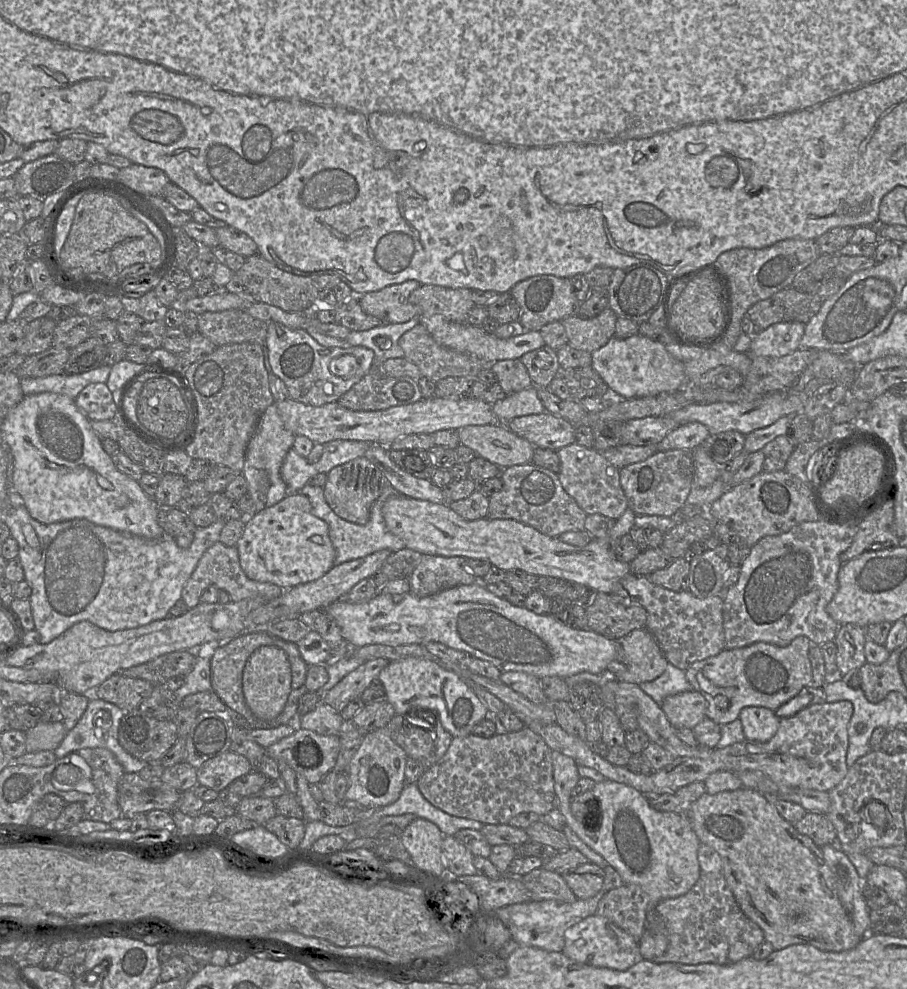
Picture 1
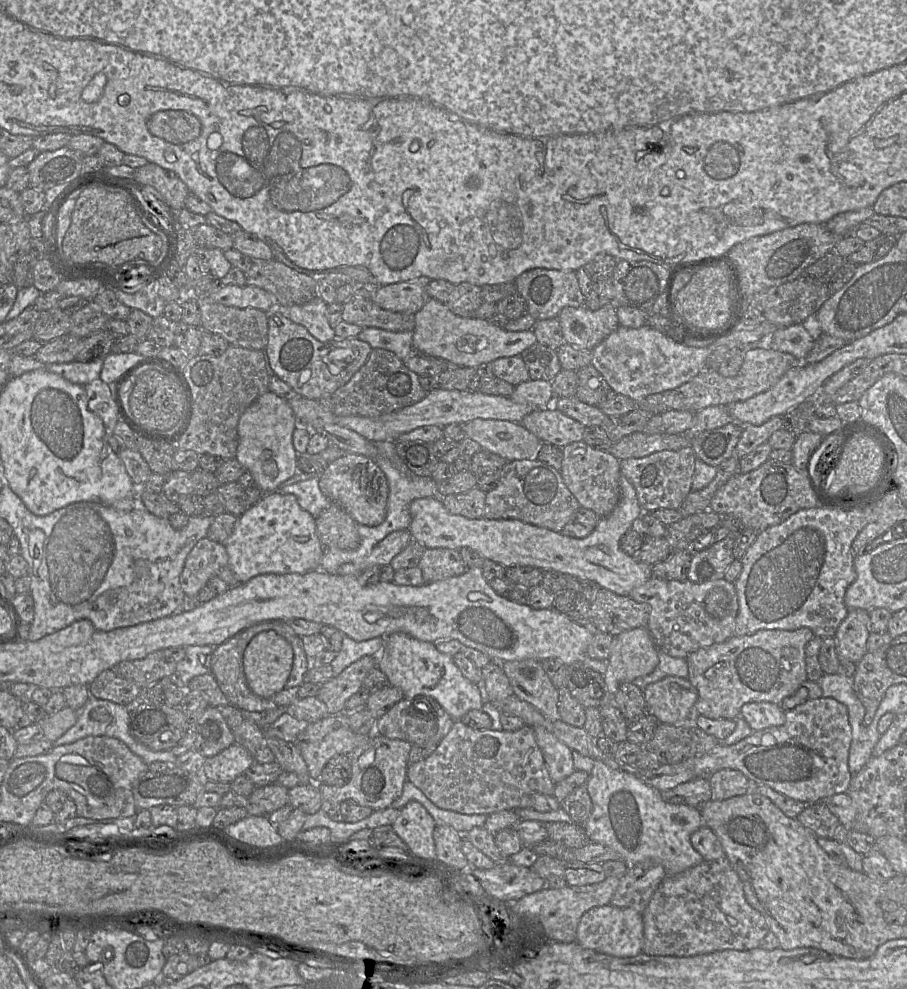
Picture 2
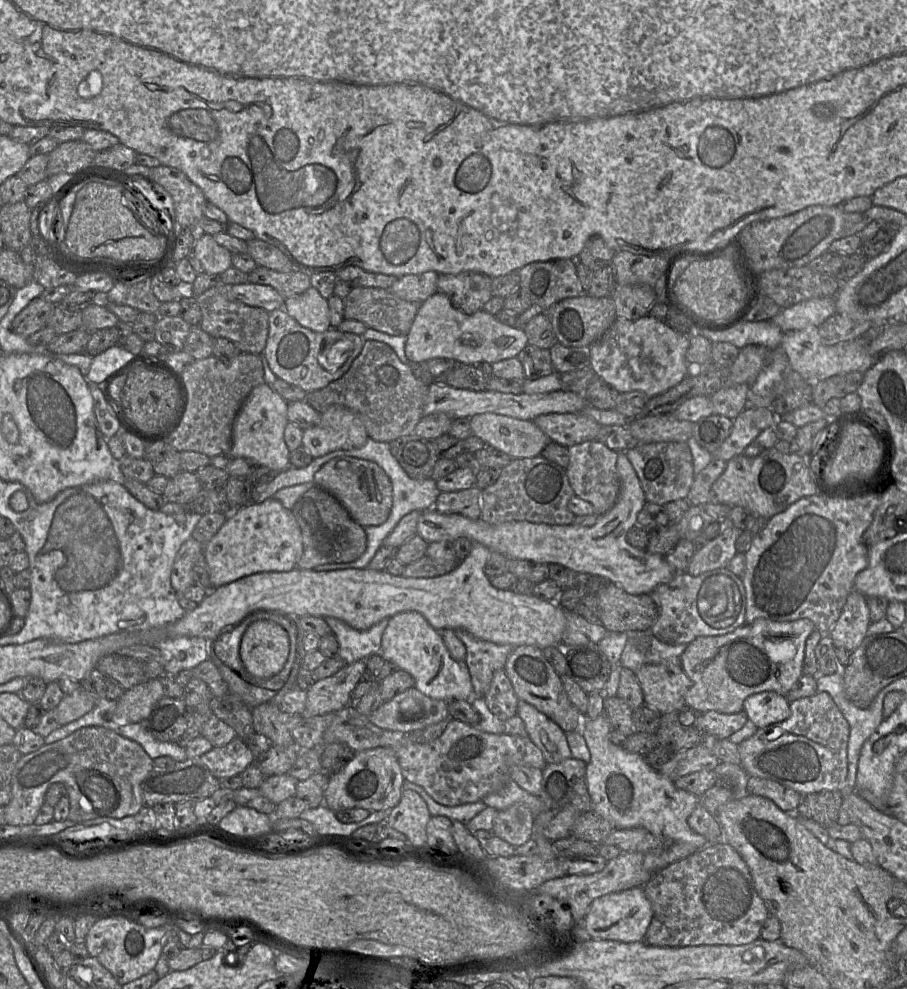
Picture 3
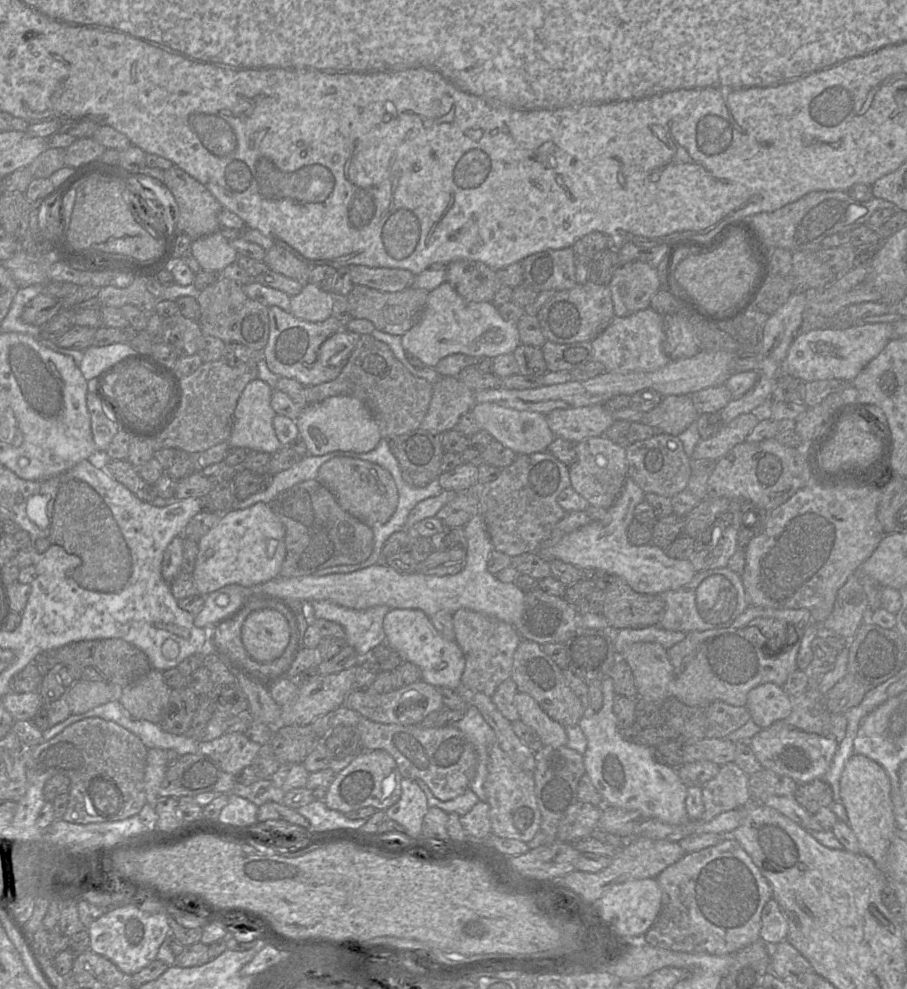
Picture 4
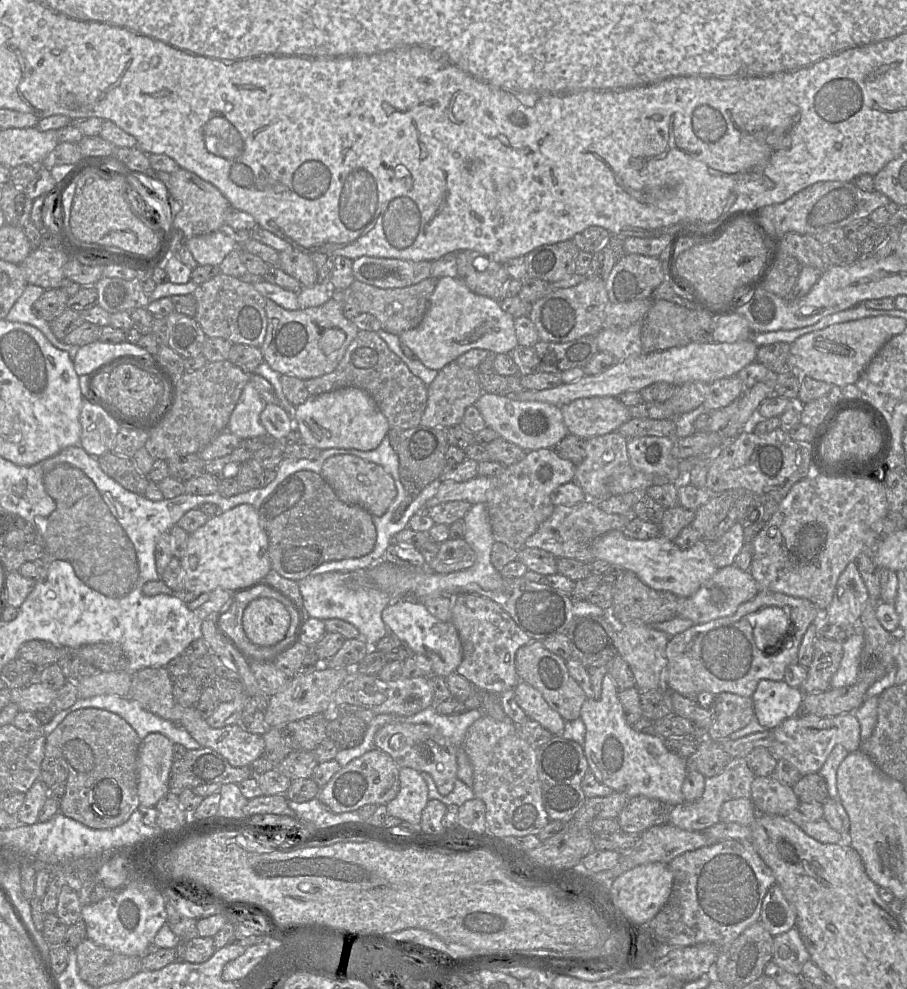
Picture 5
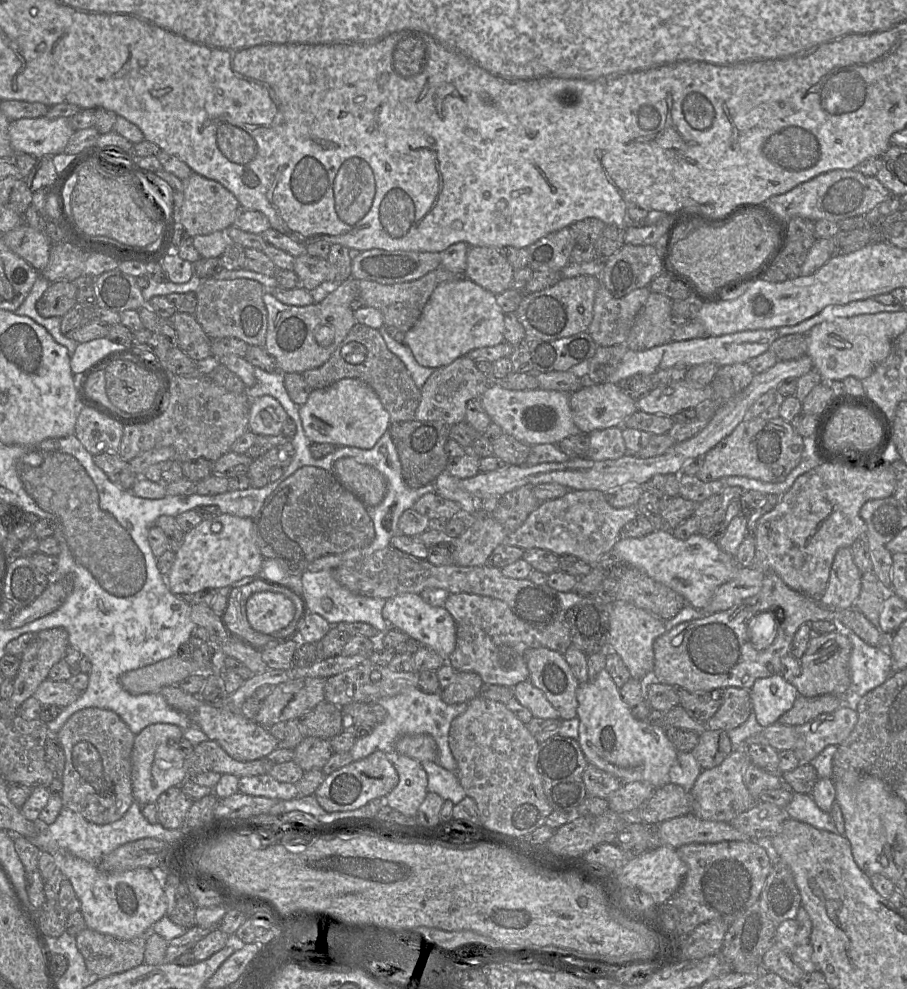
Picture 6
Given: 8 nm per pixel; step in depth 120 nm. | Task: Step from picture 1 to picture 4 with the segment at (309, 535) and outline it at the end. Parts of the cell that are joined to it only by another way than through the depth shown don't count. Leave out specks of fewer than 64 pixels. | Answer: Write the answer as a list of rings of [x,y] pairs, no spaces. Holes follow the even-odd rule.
[[[263,502],[222,513],[217,524],[197,544],[192,576],[203,596],[227,585],[259,586],[279,577],[286,554],[285,528],[270,506]]]

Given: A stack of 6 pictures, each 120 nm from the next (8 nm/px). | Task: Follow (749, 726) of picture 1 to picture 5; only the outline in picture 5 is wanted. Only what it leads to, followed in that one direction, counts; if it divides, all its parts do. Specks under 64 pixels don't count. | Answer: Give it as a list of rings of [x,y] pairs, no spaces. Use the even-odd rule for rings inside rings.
[[[760,680],[751,697],[754,716],[760,725],[773,730],[785,719],[800,712],[803,698],[800,688],[791,687],[783,680]]]

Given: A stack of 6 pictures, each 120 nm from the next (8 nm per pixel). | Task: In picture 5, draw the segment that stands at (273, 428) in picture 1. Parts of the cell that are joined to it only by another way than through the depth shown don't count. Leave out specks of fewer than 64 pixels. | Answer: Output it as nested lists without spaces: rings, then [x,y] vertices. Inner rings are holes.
[[[249,381],[230,416],[227,430],[241,439],[266,437],[267,430],[260,421],[260,414],[266,404]]]

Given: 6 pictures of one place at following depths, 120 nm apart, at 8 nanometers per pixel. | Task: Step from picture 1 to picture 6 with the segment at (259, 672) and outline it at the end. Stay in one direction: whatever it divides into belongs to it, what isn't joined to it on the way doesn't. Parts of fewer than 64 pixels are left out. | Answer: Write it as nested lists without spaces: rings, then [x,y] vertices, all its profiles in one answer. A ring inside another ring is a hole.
[[[281,588],[280,592],[257,592],[250,596],[246,603],[247,619],[251,627],[259,633],[282,641],[291,634],[303,610],[306,612],[304,600],[284,588]]]

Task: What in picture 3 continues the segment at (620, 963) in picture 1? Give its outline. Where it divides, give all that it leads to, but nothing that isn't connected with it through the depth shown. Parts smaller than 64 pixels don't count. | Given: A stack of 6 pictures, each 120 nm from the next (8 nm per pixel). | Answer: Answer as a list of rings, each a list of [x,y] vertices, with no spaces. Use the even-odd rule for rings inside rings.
[[[641,886],[609,893],[595,899],[583,920],[584,939],[615,940],[625,943],[644,940],[653,917],[652,905]]]

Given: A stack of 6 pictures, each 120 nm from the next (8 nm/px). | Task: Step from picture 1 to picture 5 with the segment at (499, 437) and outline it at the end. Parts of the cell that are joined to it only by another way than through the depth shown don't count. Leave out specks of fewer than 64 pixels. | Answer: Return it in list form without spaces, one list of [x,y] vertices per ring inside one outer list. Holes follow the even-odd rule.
[[[482,393],[475,406],[482,415],[486,427],[492,428],[499,437],[519,446],[525,451],[545,448],[554,449],[569,434],[563,421],[561,407],[549,403],[518,401],[504,395]]]

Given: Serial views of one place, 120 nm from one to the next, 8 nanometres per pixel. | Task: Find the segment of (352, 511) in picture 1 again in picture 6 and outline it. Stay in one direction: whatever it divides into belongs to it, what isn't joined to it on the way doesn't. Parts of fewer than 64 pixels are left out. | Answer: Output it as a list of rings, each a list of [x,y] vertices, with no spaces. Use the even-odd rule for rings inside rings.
[[[354,458],[336,460],[332,473],[343,487],[356,495],[366,507],[377,506],[386,495],[385,477],[375,468],[359,463]]]

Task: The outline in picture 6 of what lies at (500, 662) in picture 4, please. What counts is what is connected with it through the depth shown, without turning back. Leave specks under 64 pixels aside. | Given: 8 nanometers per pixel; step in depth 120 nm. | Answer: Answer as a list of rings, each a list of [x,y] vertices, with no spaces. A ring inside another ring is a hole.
[[[454,593],[444,607],[456,625],[456,646],[447,661],[456,672],[475,672],[485,684],[508,687],[529,680],[524,653],[542,647],[541,631],[518,618],[505,602],[489,596]]]

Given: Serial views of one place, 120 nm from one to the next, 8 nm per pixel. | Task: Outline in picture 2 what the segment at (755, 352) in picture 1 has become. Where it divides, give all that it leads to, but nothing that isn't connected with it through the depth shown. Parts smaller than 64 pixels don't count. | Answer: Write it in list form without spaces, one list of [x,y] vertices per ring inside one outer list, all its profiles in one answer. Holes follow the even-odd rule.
[[[815,317],[809,323],[793,324],[777,328],[771,334],[771,348],[790,353],[798,361],[803,361],[821,333],[817,327]]]

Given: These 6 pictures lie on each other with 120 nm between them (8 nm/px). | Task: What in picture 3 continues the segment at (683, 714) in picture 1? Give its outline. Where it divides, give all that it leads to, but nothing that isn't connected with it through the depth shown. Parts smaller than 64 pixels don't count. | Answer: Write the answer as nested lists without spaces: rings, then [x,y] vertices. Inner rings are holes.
[[[646,664],[634,673],[643,692],[644,704],[660,715],[685,705],[684,696],[691,687],[691,680],[680,664]]]

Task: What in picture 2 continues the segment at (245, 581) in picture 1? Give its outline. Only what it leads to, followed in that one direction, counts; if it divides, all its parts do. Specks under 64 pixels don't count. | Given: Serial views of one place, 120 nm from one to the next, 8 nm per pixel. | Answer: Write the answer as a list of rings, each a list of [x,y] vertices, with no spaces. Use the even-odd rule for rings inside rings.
[[[203,538],[186,558],[180,575],[180,585],[185,595],[196,599],[199,591],[213,577],[219,577],[229,588],[240,584],[229,566],[225,546]]]

